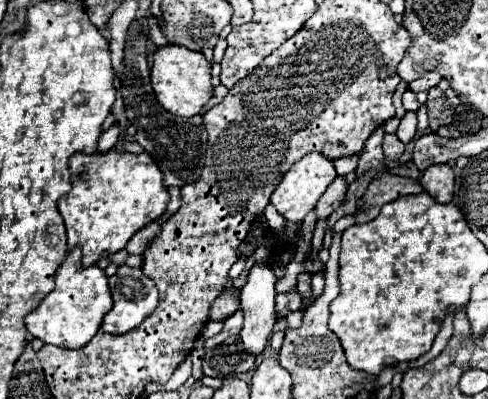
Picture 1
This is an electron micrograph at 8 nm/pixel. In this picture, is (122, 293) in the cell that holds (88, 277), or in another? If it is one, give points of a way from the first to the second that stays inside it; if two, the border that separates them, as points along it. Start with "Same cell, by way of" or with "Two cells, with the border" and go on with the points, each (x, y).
Two cells, with the border (101, 329), (103, 318), (111, 311), (113, 305), (113, 299), (110, 293), (108, 278)

